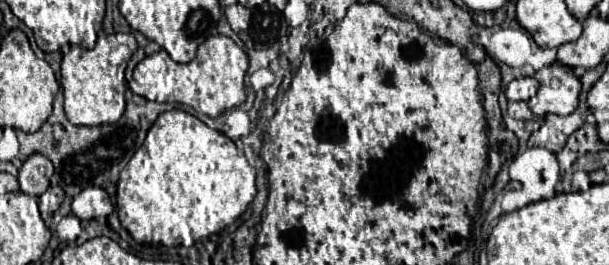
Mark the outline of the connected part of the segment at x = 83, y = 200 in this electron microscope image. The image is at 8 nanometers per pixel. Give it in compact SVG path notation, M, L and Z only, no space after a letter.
M90 186L90 188L82 190L80 194L74 196L74 202L72 202L72 212L80 220L92 220L98 216L108 216L112 210L114 208L112 208L110 196L106 194L104 188L98 188L98 186Z

